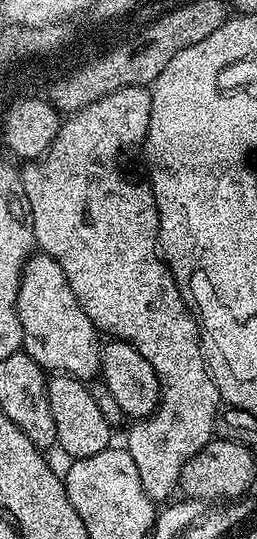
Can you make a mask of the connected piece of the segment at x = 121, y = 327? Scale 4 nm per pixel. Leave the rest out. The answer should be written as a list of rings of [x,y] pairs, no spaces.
[[[147,86],[123,87],[96,100],[95,103],[86,105],[86,109],[69,114],[61,122],[60,131],[54,137],[53,143],[49,145],[48,151],[39,161],[25,162],[19,168],[19,173],[22,189],[26,193],[26,201],[28,202],[28,214],[32,217],[36,247],[54,261],[58,261],[58,265],[62,265],[62,273],[66,273],[66,281],[70,281],[70,289],[74,289],[74,297],[78,301],[78,305],[86,313],[86,317],[90,317],[90,321],[96,326],[97,332],[114,339],[122,339],[124,342],[134,345],[134,349],[138,349],[138,353],[142,353],[142,357],[146,357],[146,361],[150,361],[150,365],[154,365],[156,377],[160,382],[160,403],[153,415],[131,424],[132,428],[128,431],[126,449],[130,453],[130,457],[134,459],[134,465],[138,465],[138,477],[142,477],[142,489],[146,489],[146,493],[154,501],[161,501],[160,499],[168,501],[173,498],[172,490],[175,492],[180,486],[180,474],[186,465],[186,461],[190,461],[194,457],[194,453],[201,451],[214,438],[222,400],[212,380],[212,374],[208,371],[208,364],[204,361],[204,347],[200,343],[200,324],[191,306],[186,302],[185,296],[181,295],[180,286],[176,284],[176,278],[173,277],[168,266],[160,258],[158,209],[152,196],[152,187],[149,186],[147,178],[142,174],[142,167],[138,162],[144,150],[144,138],[150,125],[151,100],[152,92]]]

